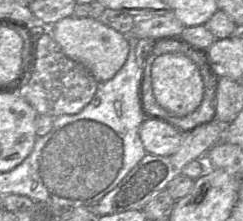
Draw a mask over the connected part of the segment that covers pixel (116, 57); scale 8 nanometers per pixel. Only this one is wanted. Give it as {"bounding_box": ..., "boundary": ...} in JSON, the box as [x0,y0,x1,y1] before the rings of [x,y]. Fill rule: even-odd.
{"bounding_box":[48,16,129,83],"boundary":[[[70,16],[48,27],[63,53],[89,70],[98,83],[112,79],[122,68],[129,53],[129,38],[91,17]]]}

